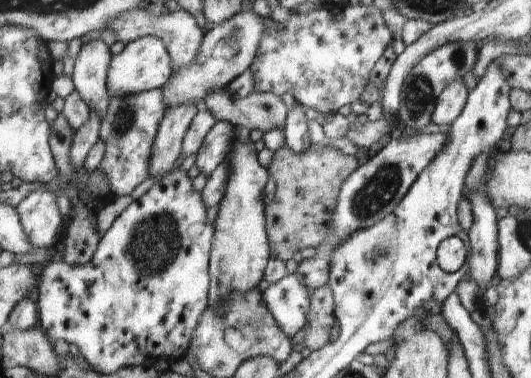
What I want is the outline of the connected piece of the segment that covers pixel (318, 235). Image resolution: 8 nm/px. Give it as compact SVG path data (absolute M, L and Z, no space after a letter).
M312 144L304 154L297 154L291 148L283 146L274 151L273 159L268 166L268 174L273 177L276 183L273 200L266 206L264 214L266 219L266 234L269 238L271 258L286 262L293 256L295 251L317 247L326 236L329 230L329 220L332 214L338 191L347 176L359 167L355 156L348 156L339 150L328 146Z

